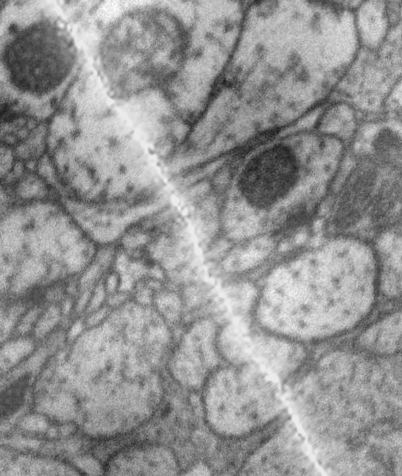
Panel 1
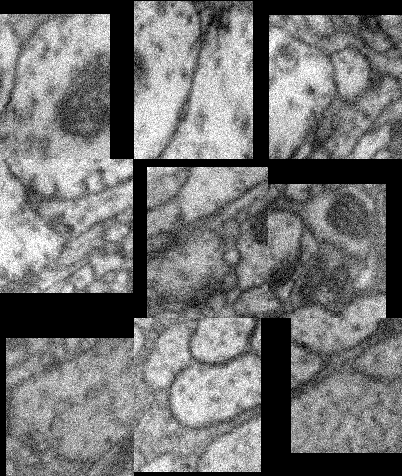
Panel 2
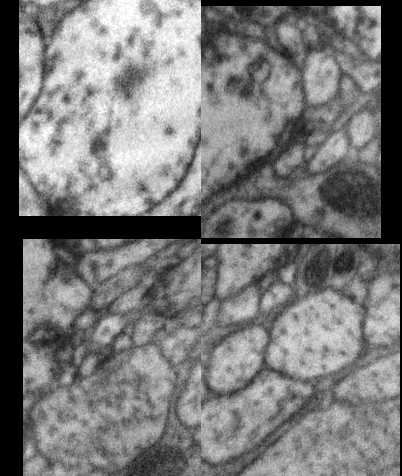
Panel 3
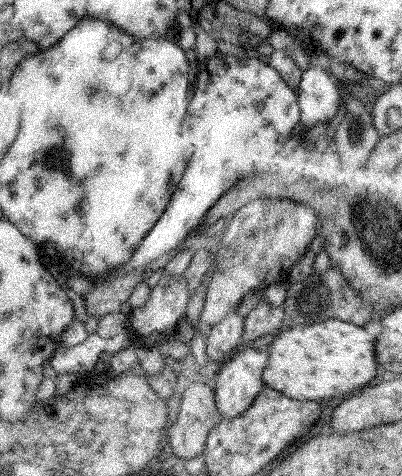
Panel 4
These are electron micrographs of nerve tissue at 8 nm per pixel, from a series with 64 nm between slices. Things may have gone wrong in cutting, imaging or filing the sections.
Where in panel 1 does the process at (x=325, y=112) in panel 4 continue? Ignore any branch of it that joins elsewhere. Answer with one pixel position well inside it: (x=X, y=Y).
(x=373, y=23)

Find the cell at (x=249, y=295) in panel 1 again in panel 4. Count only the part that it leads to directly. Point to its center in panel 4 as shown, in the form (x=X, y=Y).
(x=237, y=385)

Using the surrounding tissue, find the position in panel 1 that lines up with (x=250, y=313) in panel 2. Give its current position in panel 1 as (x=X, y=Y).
(x=239, y=275)

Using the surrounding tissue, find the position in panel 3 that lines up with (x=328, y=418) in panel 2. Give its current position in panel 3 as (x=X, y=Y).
(x=322, y=439)

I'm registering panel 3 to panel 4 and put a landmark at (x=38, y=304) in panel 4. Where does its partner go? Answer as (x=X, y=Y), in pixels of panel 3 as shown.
(x=48, y=298)

